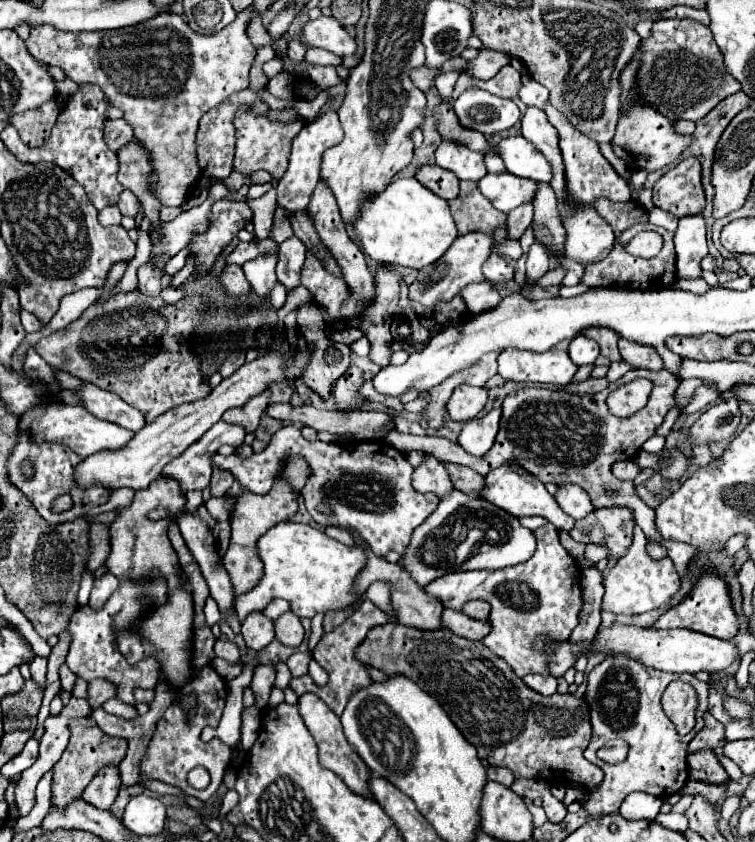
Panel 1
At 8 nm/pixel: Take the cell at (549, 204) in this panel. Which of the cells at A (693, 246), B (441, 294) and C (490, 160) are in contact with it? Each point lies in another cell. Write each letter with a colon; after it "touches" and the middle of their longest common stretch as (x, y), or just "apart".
A: apart
B: apart
C: apart

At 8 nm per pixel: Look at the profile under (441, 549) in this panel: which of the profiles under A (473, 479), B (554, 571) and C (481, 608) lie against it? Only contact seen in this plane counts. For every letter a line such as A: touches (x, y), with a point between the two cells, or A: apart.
A: touches (466, 494)
B: touches (488, 569)
C: apart

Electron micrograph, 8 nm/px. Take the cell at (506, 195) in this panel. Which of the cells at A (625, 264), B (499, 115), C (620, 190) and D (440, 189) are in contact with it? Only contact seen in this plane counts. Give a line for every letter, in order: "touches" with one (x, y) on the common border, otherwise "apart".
A: apart
B: apart
C: apart
D: apart

